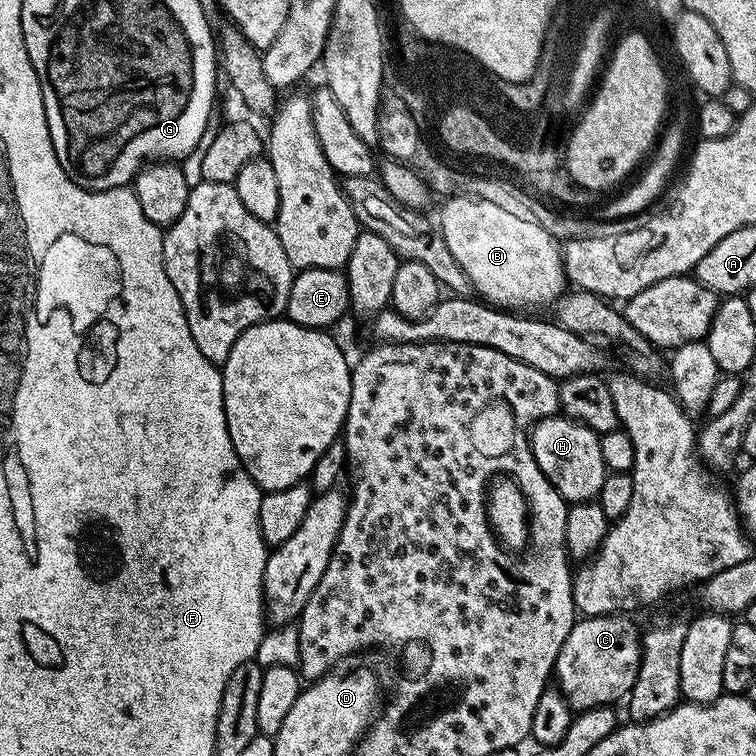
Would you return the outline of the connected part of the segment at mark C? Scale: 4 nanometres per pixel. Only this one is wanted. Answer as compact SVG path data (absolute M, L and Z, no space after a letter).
M628 614L580 618L566 634L566 642L558 650L554 680L566 703L577 713L615 705L615 700L623 701L631 692L644 653L641 629L636 629L632 619Z

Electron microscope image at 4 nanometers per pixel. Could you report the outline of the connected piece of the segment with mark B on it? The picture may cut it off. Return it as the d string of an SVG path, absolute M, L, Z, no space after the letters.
M463 194L445 199L443 204L439 227L444 241L446 246L450 246L450 254L458 258L458 266L466 270L466 278L470 278L475 295L481 301L505 310L532 310L535 304L551 306L559 296L564 295L566 277L562 248L545 225L536 224L526 216L510 214L502 210L502 206L494 206L494 202Z

